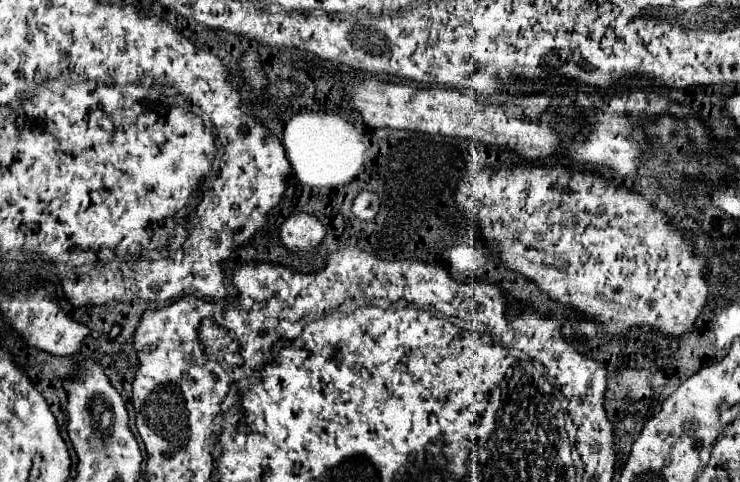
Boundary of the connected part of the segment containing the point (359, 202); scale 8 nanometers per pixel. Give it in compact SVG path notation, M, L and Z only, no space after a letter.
M361 192L355 202L353 202L353 214L359 218L359 220L373 220L379 212L379 198L377 194L373 192Z

